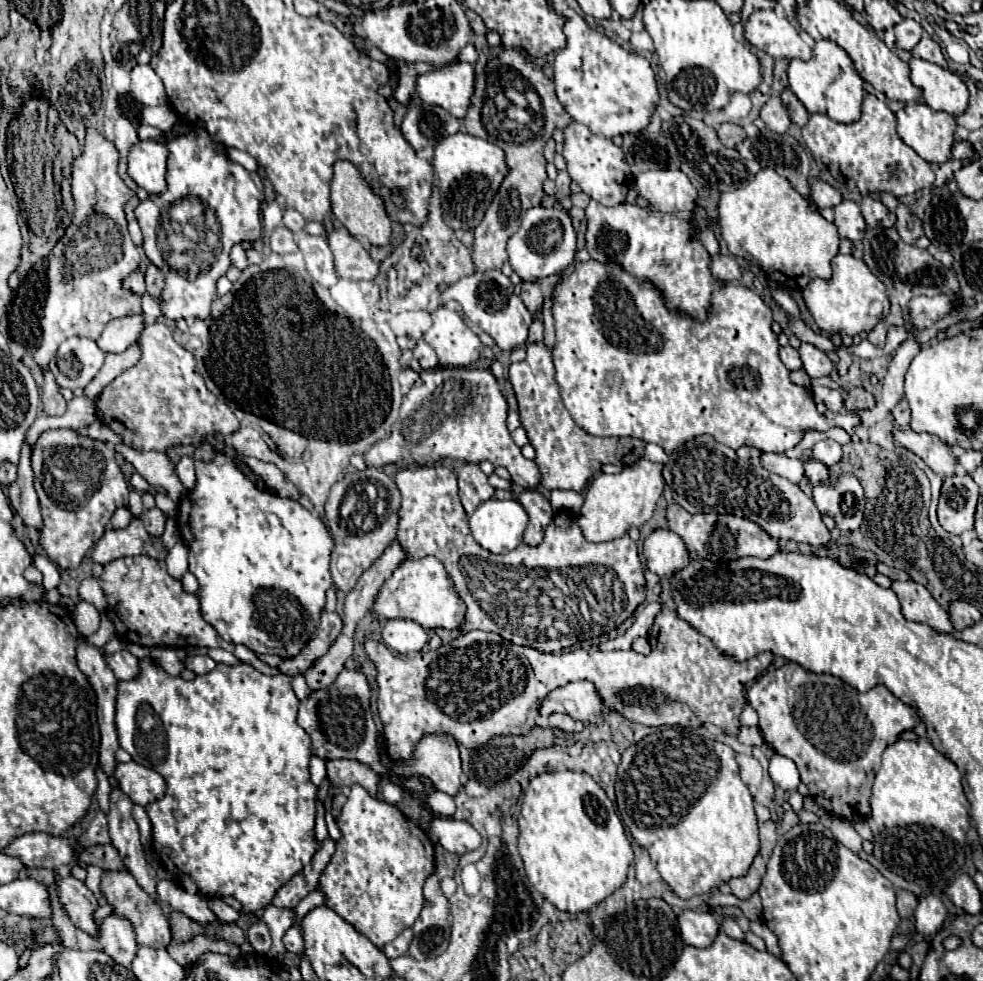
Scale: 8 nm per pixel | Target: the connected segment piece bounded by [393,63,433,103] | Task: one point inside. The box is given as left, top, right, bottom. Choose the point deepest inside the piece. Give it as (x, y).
(406, 74)

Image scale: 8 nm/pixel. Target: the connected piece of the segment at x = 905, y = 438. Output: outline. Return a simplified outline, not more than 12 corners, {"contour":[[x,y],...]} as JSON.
{"contour":[[911,429],[893,433],[897,445],[919,455],[937,475],[957,469],[951,445]]}

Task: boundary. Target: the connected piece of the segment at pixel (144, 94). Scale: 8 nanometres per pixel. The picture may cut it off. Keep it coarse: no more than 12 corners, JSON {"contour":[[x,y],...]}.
{"contour":[[149,65],[131,71],[131,95],[143,105],[165,105],[159,75]]}

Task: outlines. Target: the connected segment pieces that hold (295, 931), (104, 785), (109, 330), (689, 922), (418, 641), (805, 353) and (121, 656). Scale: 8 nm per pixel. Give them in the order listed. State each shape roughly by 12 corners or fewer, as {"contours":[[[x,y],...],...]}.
{"contours":[[[293,927],[283,935],[287,951],[303,951],[301,929]],[[97,767],[97,799],[103,813],[109,811],[111,783],[105,771]],[[143,315],[107,323],[97,345],[123,353],[141,335]],[[709,911],[677,915],[683,941],[709,947],[719,923]],[[391,619],[383,641],[399,655],[425,647],[427,633],[413,621]],[[811,343],[799,355],[809,377],[829,375],[833,363]],[[127,649],[105,653],[107,667],[117,679],[137,675],[137,657]]]}

